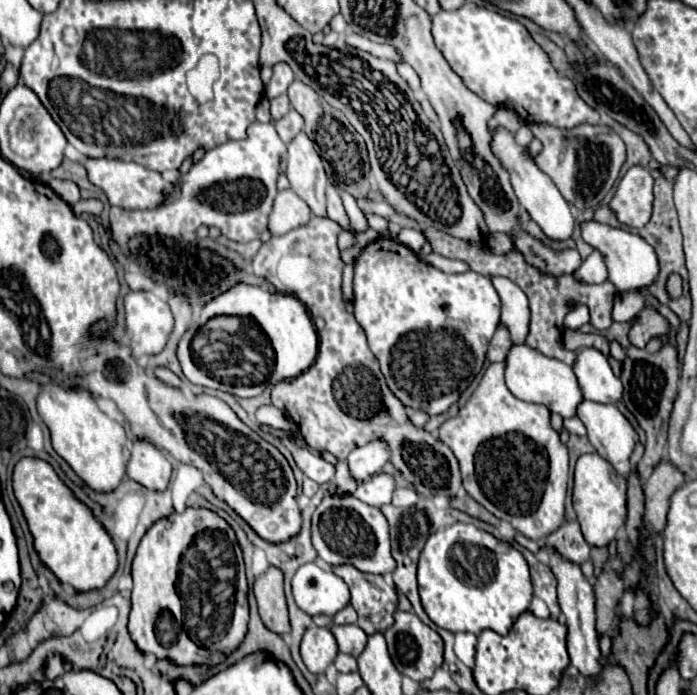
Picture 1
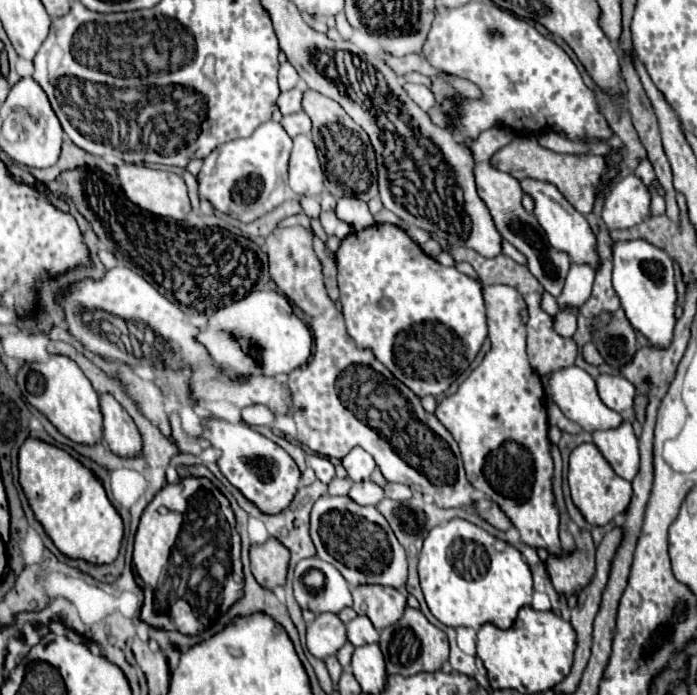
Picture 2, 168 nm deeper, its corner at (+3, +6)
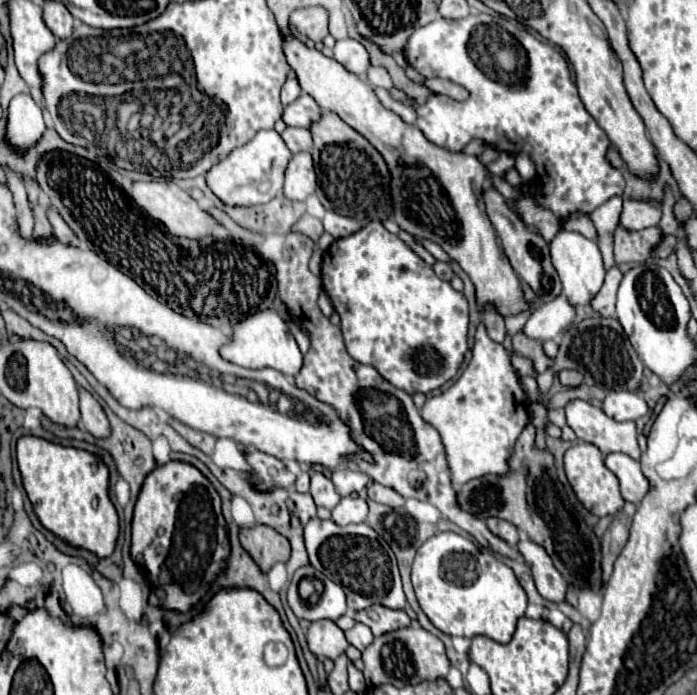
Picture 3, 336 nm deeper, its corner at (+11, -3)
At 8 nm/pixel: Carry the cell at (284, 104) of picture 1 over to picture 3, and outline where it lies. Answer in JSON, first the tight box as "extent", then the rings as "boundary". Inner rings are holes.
{"extent":[283,93,321,129],"boundary":[[[303,93],[295,103],[287,105],[283,111],[283,121],[289,127],[303,127],[309,129],[315,121],[321,119],[321,109],[315,103],[315,99],[307,93]]]}

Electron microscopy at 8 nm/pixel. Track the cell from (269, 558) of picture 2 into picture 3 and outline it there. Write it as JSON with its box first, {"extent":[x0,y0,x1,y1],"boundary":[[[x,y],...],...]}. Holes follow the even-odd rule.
{"extent":[239,525,289,571],"boundary":[[[255,525],[249,529],[241,527],[239,537],[241,545],[249,551],[249,555],[253,555],[253,559],[257,559],[257,563],[261,563],[261,567],[265,567],[265,571],[269,571],[277,561],[289,559],[289,539],[269,525]]]}

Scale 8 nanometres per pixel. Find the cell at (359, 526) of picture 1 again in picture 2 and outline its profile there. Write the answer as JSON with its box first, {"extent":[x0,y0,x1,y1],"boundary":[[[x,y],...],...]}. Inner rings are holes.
{"extent":[311,496,407,588],"boundary":[[[321,496],[311,510],[311,540],[317,556],[333,564],[343,578],[357,584],[383,584],[401,588],[407,578],[407,556],[385,516],[375,506],[361,506],[349,496]]]}

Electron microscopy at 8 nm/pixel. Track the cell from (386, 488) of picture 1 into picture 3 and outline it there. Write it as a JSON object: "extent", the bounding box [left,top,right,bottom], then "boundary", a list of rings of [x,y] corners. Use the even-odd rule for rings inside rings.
{"extent":[333,497,367,525],"boundary":[[[345,497],[333,509],[333,521],[337,525],[363,523],[367,517],[367,501],[361,497]]]}

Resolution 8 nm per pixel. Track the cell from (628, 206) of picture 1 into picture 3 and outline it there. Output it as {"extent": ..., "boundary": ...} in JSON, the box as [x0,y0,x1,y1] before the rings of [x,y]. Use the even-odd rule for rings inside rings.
{"extent":[589,197,621,271],"boundary":[[[611,197],[607,203],[597,207],[593,213],[589,213],[589,219],[593,221],[599,239],[597,245],[603,253],[603,265],[605,271],[609,271],[615,261],[613,261],[613,233],[619,227],[619,215],[621,215],[621,197]]]}

